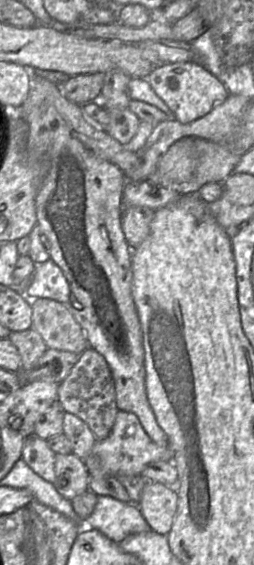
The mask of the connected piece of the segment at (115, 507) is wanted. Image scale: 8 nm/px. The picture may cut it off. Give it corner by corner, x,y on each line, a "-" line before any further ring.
98,496
92,514
81,523
103,533
116,543
136,533
151,530
138,505
124,503
109,496

